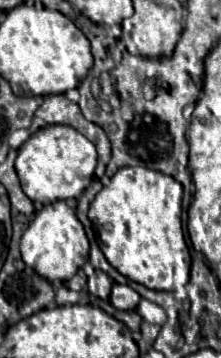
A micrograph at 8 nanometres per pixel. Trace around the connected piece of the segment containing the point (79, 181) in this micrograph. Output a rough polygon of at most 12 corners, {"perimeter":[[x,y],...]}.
{"perimeter":[[46,125],[18,149],[24,193],[78,199],[96,147],[70,125]]}

